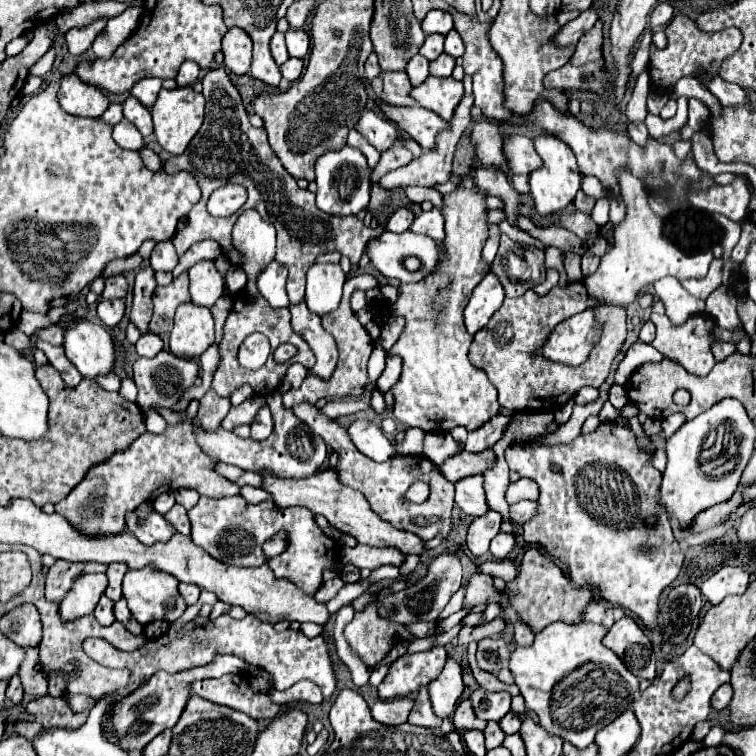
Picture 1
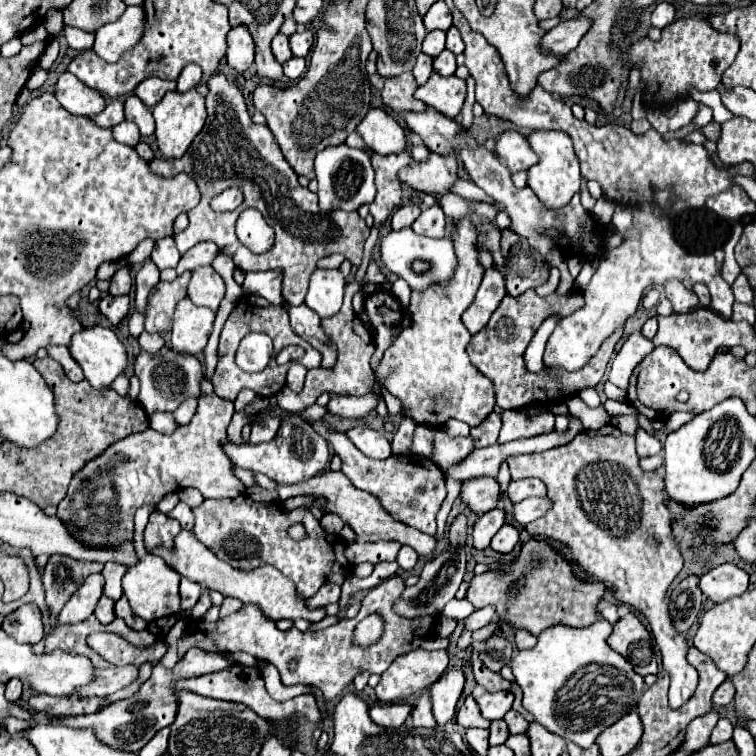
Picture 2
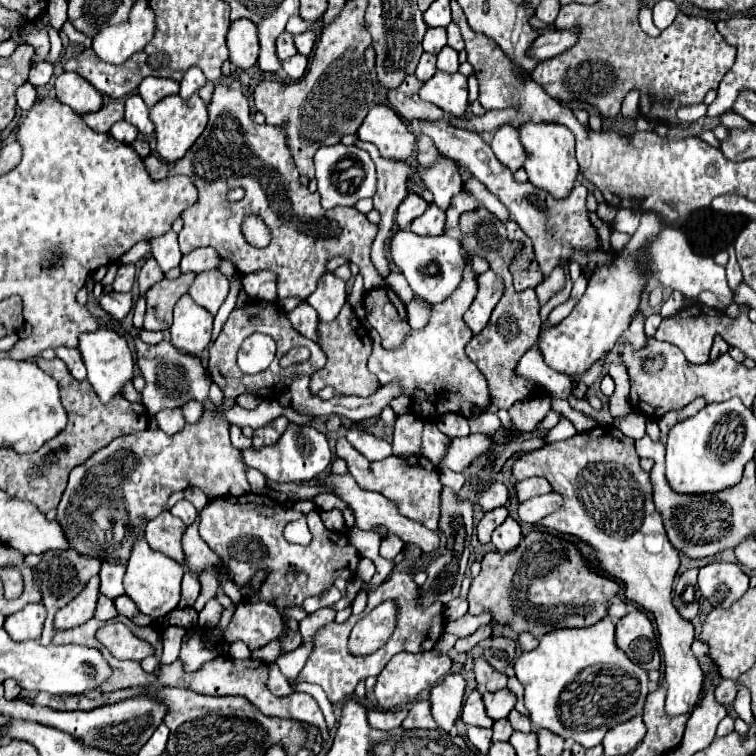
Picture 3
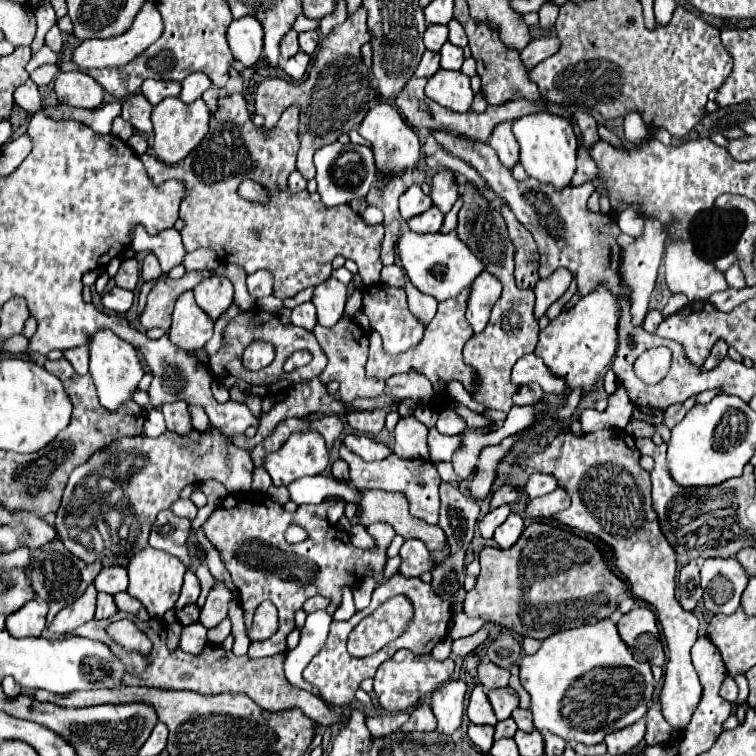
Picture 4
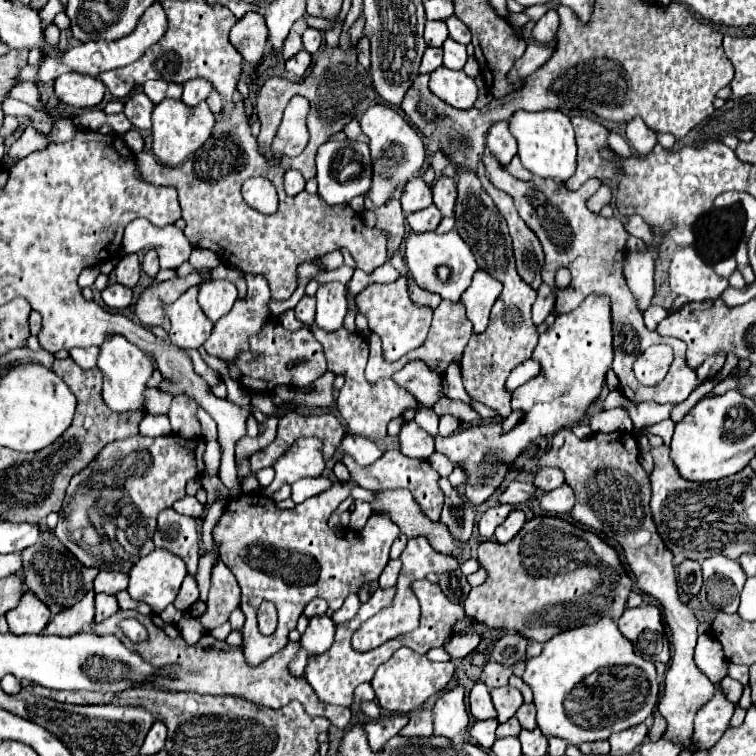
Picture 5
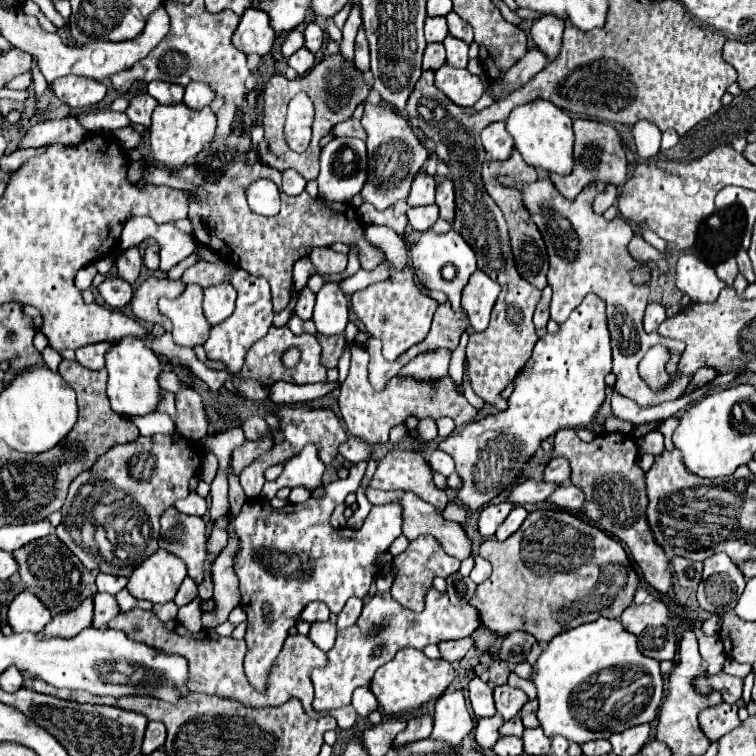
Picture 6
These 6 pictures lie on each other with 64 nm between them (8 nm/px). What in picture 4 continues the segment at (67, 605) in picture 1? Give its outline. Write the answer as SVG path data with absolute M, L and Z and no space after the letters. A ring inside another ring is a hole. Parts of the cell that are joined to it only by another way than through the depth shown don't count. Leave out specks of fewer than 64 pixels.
M92 584L72 606L68 606L60 614L56 614L56 618L48 626L48 632L56 634L56 636L66 636L66 634L74 632L76 628L80 628L82 624L86 624L94 618L94 608L96 608L96 588Z

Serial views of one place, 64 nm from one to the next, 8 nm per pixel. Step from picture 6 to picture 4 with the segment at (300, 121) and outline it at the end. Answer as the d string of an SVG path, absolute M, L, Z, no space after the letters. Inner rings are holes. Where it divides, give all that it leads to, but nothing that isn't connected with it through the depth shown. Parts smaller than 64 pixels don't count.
M230 94L218 100L218 110L212 114L208 136L202 140L202 144L196 150L192 150L184 160L180 160L180 164L170 166L150 154L140 156L140 160L148 172L148 178L154 184L164 184L166 180L180 180L184 184L186 196L180 204L180 218L184 220L184 228L180 230L180 234L186 252L204 246L216 250L222 262L234 262L242 266L246 274L254 274L256 270L268 270L274 278L274 296L280 300L292 298L300 290L324 282L330 276L330 262L334 260L334 256L352 258L358 264L360 276L364 278L366 286L378 284L380 270L382 270L380 240L384 240L384 226L364 224L362 216L356 214L348 204L336 208L324 208L324 202L320 200L318 194L310 194L306 190L298 194L290 194L286 180L288 174L294 172L296 168L294 164L296 164L298 150L300 150L300 108L296 108L296 104L292 104L292 108L286 108L282 118L270 132L264 132L262 128L256 128L252 124L242 94ZM246 178L266 184L266 188L272 194L268 206L248 202L238 196L238 186Z

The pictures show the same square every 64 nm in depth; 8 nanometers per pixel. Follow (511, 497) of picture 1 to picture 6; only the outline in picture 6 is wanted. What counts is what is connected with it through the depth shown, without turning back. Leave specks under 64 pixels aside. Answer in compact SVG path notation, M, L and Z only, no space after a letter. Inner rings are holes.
M552 458L550 464L544 470L544 480L546 482L558 482L558 484L562 484L562 482L570 480L570 472L572 470L568 468L568 460L564 460L564 458Z

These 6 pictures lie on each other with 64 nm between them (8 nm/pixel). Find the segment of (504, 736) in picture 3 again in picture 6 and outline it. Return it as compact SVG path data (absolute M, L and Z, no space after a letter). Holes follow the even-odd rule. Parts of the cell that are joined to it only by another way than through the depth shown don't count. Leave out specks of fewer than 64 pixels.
M514 716L512 720L508 720L504 724L504 728L500 728L502 736L522 736L522 732L524 732L524 724L522 724L520 716Z

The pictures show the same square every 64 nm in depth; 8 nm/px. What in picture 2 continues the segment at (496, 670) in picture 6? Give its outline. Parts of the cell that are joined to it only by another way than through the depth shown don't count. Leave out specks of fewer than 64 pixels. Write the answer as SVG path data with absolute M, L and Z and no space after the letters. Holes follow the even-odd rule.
M474 654L472 656L472 670L474 670L474 678L480 686L484 686L488 692L496 692L496 690L508 690L510 688L510 682L504 680L500 674L484 668L482 660Z

